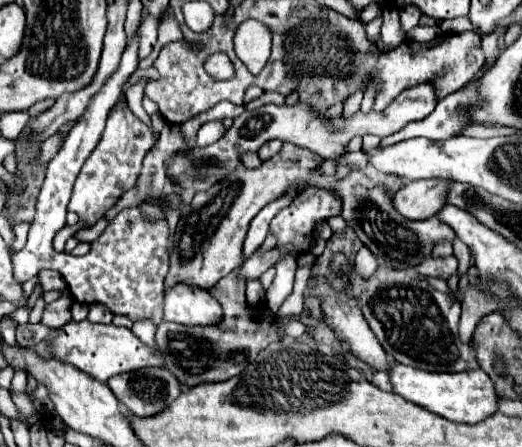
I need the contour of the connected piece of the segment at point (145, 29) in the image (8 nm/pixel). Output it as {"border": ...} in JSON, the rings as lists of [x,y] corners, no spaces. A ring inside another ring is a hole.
{"border":[[[147,16],[139,26],[139,58],[145,58],[153,50],[157,42],[157,22],[159,18]]]}

